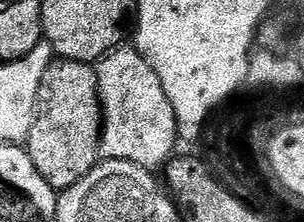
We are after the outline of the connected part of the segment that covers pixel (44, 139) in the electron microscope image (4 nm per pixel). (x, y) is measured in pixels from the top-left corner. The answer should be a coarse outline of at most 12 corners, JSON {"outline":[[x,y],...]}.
{"outline":[[89,64],[44,70],[25,149],[56,190],[100,162]]}

